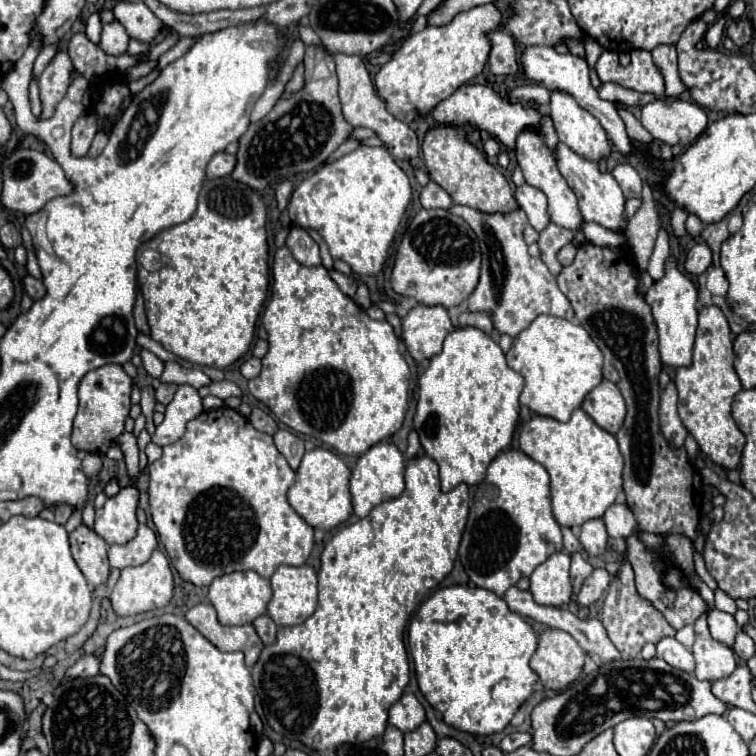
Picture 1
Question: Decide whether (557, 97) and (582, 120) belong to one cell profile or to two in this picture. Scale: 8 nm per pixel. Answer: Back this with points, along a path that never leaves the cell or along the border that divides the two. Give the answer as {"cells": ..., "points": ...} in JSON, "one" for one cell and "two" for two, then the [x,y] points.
{"cells":"one","points":[[565,109]]}

